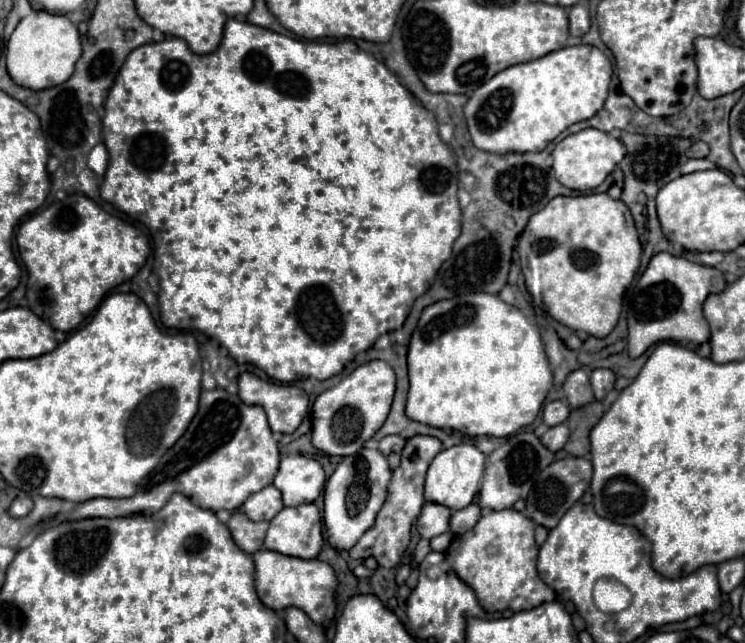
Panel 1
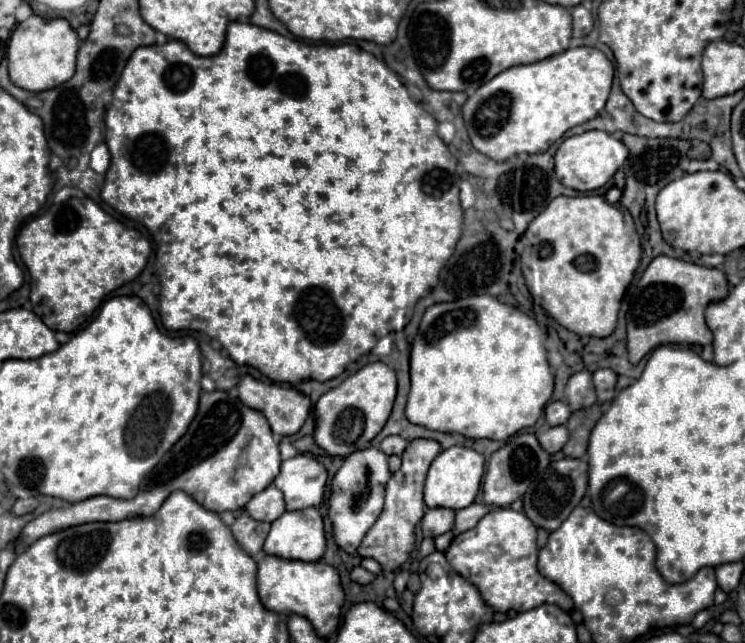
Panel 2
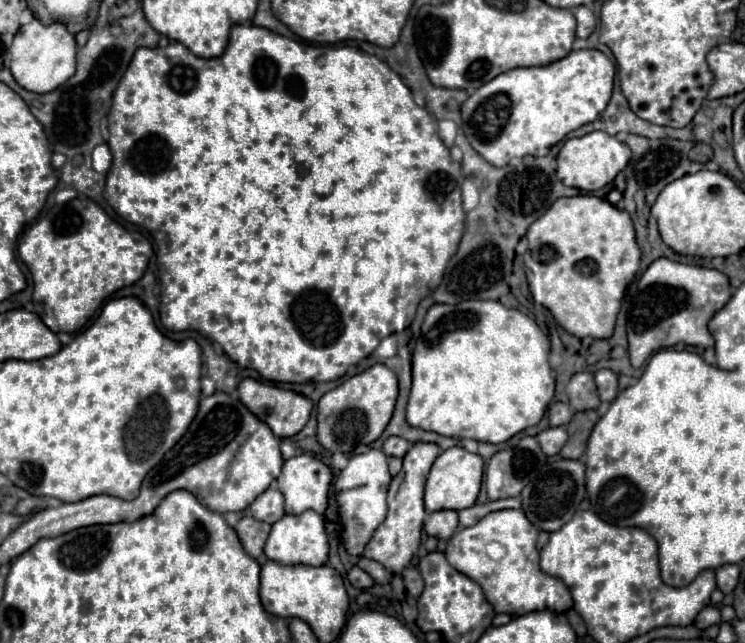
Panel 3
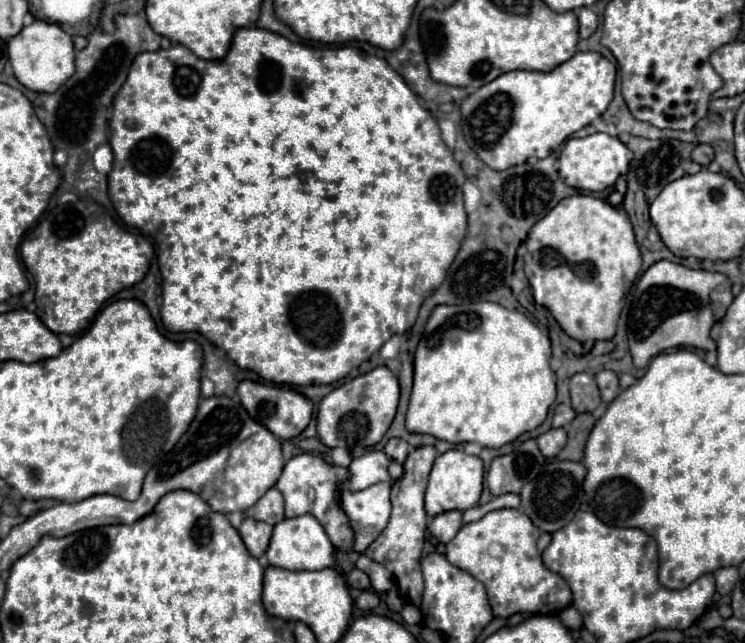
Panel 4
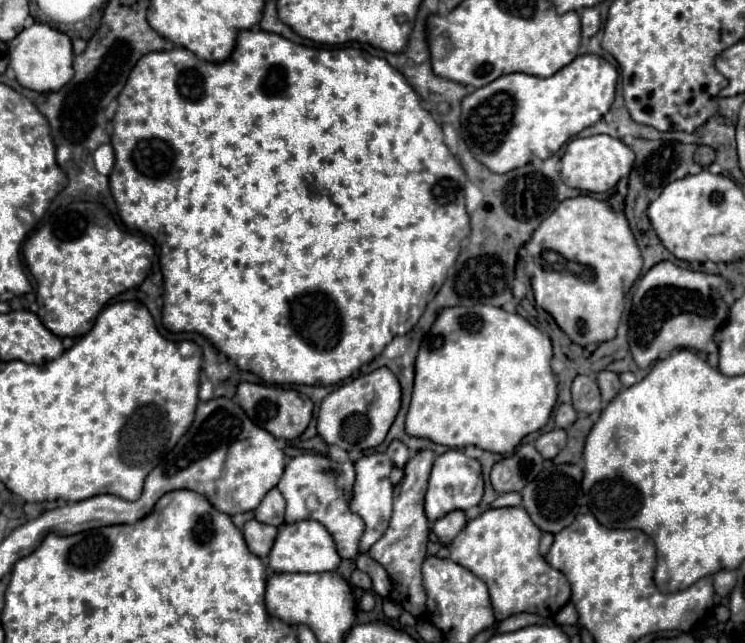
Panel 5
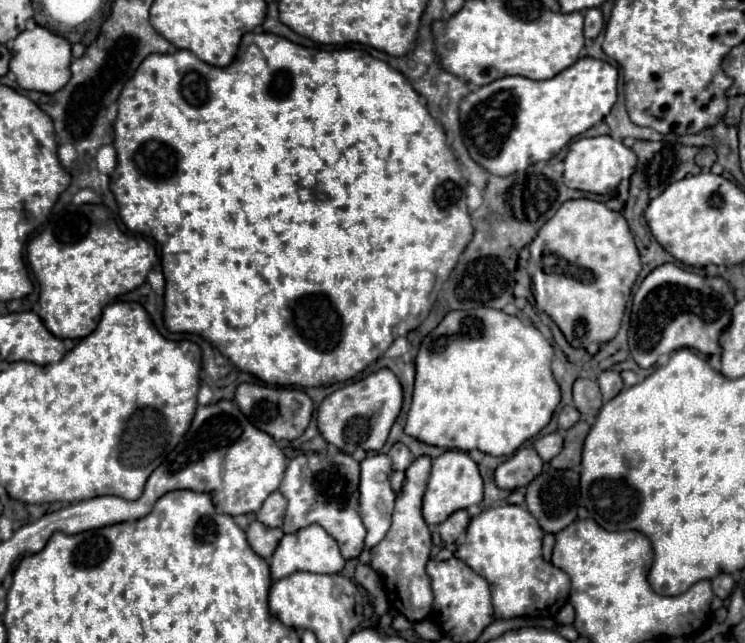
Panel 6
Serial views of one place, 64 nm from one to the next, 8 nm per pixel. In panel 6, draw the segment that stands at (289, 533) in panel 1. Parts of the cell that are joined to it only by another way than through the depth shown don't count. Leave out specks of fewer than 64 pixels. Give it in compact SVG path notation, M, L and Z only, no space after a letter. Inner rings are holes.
M316 524L302 528L296 534L284 534L282 542L278 544L278 548L270 560L272 580L282 580L282 578L296 574L296 572L302 572L302 570L316 572L316 574L336 574L342 568L344 568L344 558L340 554L336 540L332 540L332 536L328 536L328 532L324 532L324 528L320 528Z

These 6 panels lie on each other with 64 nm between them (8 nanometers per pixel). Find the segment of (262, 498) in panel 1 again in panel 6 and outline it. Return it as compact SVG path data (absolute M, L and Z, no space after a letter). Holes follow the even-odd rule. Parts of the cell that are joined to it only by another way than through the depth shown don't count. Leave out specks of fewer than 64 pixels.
M272 492L256 514L258 522L262 522L264 526L270 526L270 528L282 528L284 514L286 514L286 504L288 502L280 492Z

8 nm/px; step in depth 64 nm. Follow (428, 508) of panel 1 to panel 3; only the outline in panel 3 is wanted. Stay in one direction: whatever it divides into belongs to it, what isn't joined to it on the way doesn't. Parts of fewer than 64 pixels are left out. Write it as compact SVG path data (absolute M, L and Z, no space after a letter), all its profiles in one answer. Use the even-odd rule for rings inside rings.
M440 510L428 514L424 522L424 530L428 536L436 536L438 540L450 540L458 528L458 512L456 510Z

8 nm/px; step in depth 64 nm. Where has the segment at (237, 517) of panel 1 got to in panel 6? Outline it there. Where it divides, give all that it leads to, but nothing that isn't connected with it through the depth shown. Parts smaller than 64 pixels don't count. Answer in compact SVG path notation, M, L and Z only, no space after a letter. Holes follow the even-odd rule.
M252 522L246 530L246 536L248 536L248 542L250 542L252 550L258 556L262 556L264 560L268 560L274 554L274 550L278 548L284 532L280 528L268 528L260 522Z

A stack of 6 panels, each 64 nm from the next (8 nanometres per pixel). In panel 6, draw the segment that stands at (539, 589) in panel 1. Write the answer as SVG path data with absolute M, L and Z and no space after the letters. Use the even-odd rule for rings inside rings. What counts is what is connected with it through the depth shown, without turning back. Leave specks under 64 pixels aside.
M502 504L472 518L466 540L458 546L454 556L488 580L496 620L556 616L566 604L570 580L560 568L542 558L542 538L542 528L524 506Z

